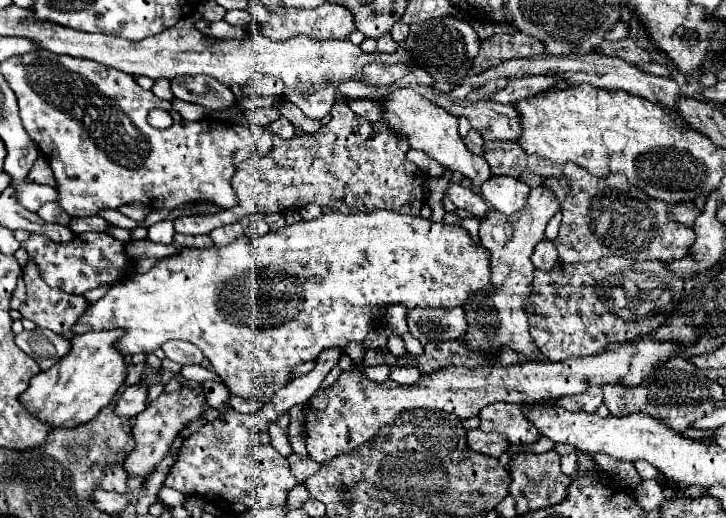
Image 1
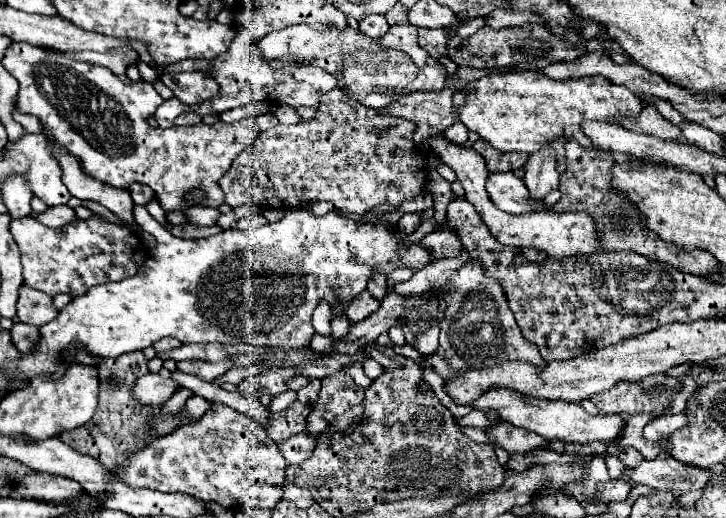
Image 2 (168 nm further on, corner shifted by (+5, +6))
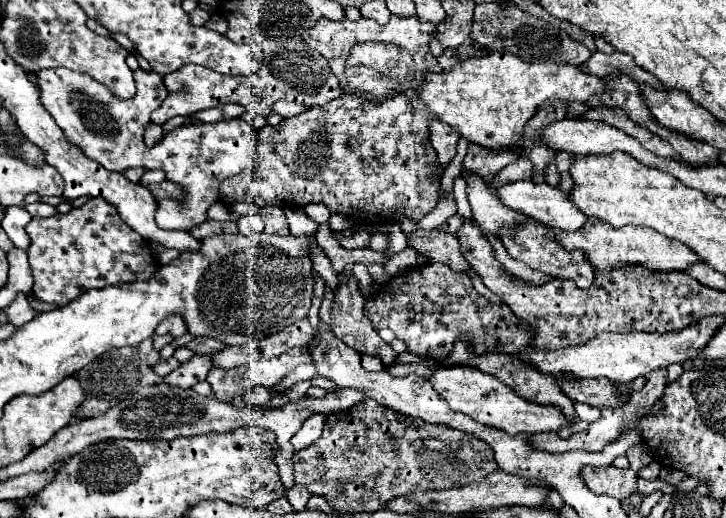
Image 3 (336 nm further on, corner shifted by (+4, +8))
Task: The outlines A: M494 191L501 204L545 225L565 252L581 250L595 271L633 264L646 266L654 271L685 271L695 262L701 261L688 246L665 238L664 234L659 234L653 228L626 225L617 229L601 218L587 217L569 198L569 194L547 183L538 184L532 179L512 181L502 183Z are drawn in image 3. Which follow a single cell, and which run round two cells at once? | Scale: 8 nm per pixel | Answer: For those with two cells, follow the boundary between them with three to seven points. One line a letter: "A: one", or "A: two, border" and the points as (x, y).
A: two, border (587, 217), (581, 226), (573, 231), (549, 225), (545, 226)

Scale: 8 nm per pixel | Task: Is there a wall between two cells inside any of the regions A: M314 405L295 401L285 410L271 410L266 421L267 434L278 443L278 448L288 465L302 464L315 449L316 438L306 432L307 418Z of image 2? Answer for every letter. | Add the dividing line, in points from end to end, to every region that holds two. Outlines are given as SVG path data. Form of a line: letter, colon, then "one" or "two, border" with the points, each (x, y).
A: two, border (305, 431), (300, 431), (278, 443)

